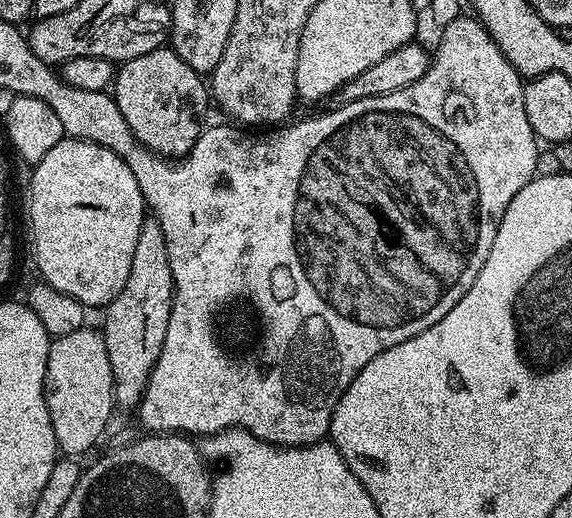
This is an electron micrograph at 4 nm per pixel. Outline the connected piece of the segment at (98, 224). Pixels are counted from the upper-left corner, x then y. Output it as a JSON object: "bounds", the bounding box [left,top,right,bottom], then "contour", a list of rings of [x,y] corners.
{"bounds":[30,137,148,309],"contour":[[[64,137],[39,163],[33,164],[31,171],[34,172],[30,175],[30,231],[34,234],[34,259],[38,262],[39,273],[42,274],[39,276],[45,283],[52,285],[52,289],[60,289],[60,293],[68,293],[68,297],[76,297],[76,301],[80,301],[87,309],[109,307],[116,293],[124,289],[124,281],[128,281],[128,273],[132,269],[132,253],[136,249],[140,225],[148,218],[148,208],[142,199],[140,185],[136,185],[136,177],[132,177],[132,169],[128,169],[128,165],[124,165],[124,161],[116,157],[116,153],[100,145],[83,139]]]}

